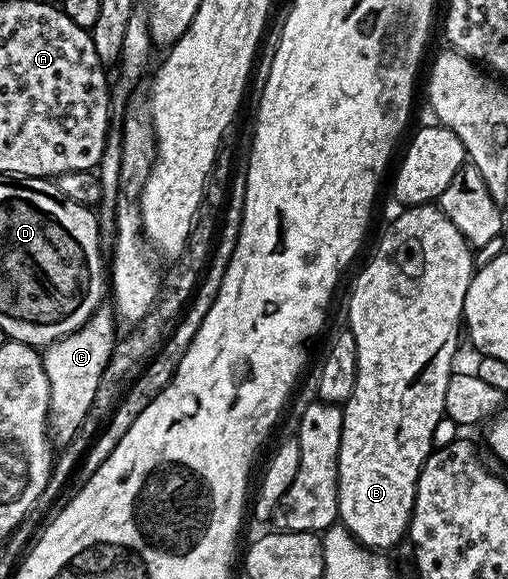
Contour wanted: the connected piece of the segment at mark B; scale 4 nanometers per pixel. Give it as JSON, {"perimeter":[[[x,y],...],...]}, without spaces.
{"perimeter":[[[410,205],[405,208],[403,215],[394,219],[394,224],[382,235],[370,264],[358,275],[354,288],[350,291],[350,308],[346,315],[350,318],[348,330],[356,341],[356,385],[350,398],[342,407],[342,432],[340,433],[340,453],[338,454],[338,519],[341,526],[346,527],[358,542],[379,553],[389,552],[389,547],[394,547],[398,542],[407,538],[410,529],[410,518],[414,512],[416,501],[416,487],[420,481],[420,471],[424,461],[430,456],[436,446],[438,422],[446,414],[445,393],[448,390],[449,377],[455,370],[454,354],[458,351],[458,334],[463,334],[464,297],[468,293],[468,285],[472,281],[476,270],[476,255],[460,229],[452,223],[449,217],[437,205]]]}

